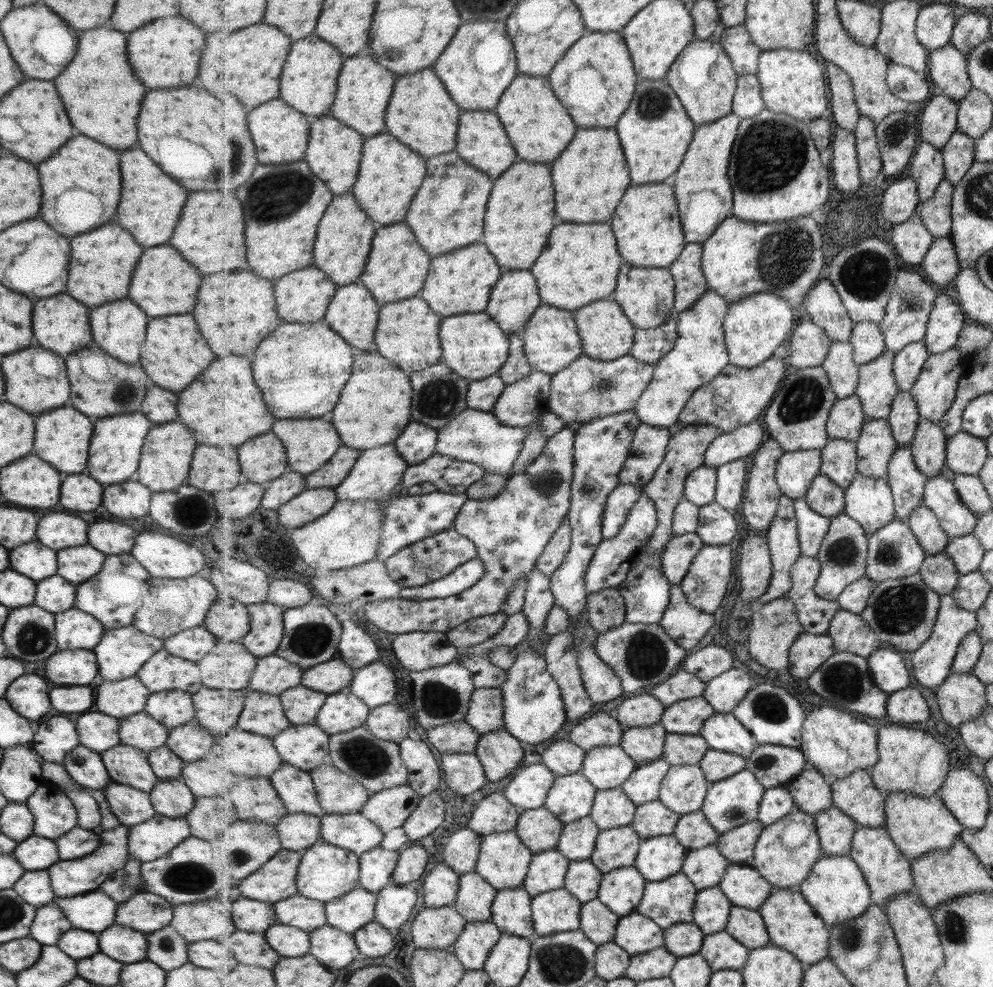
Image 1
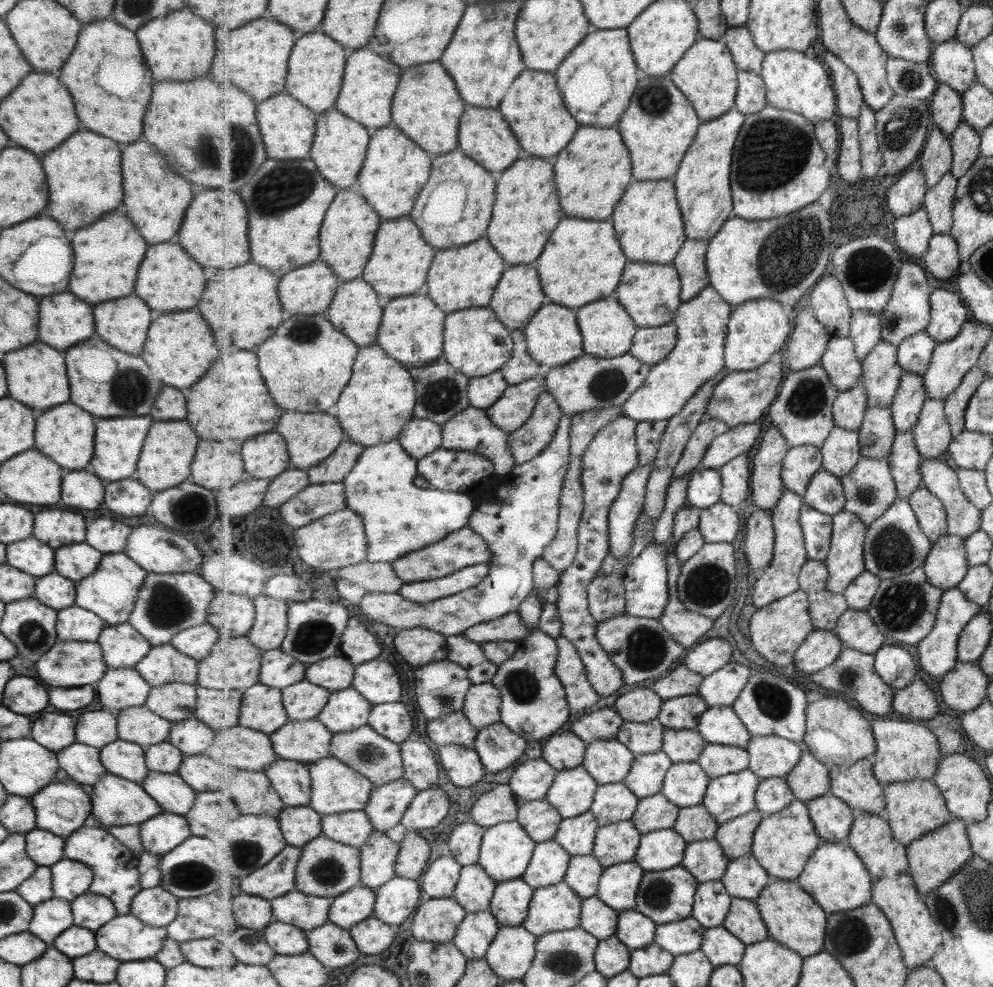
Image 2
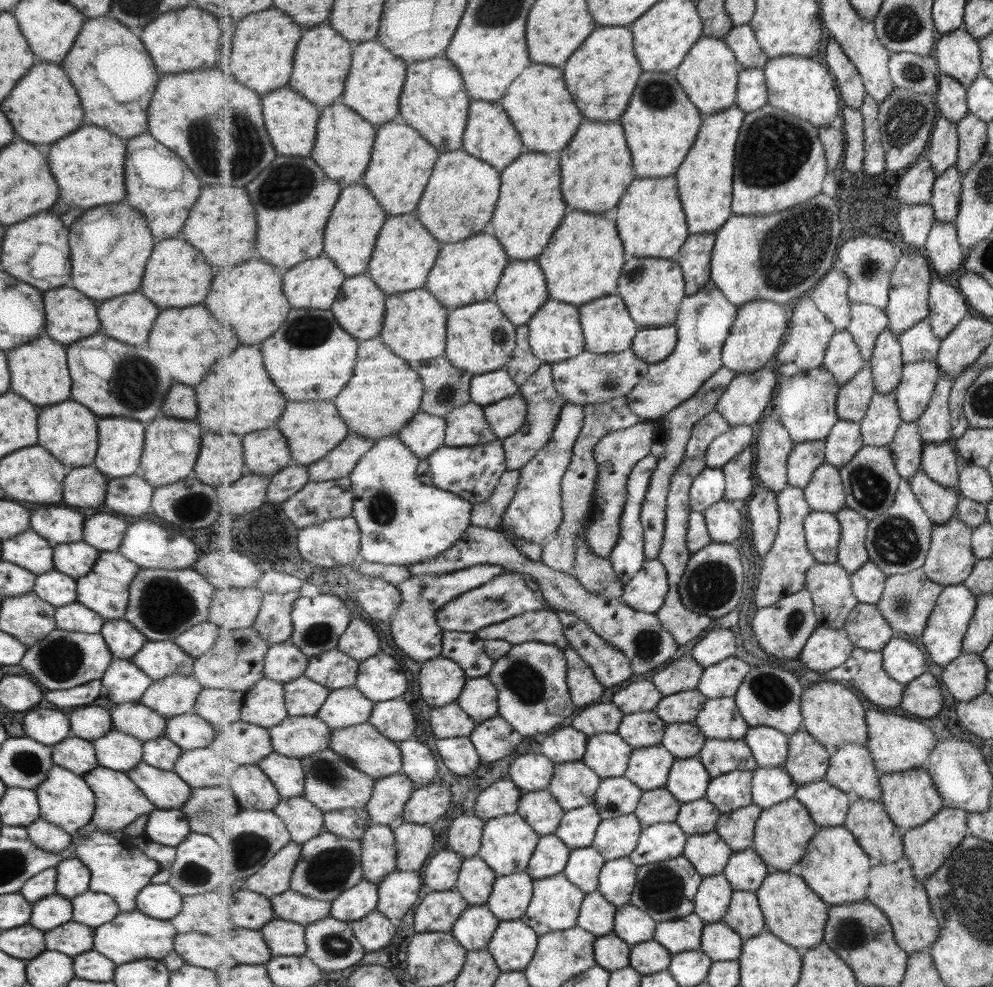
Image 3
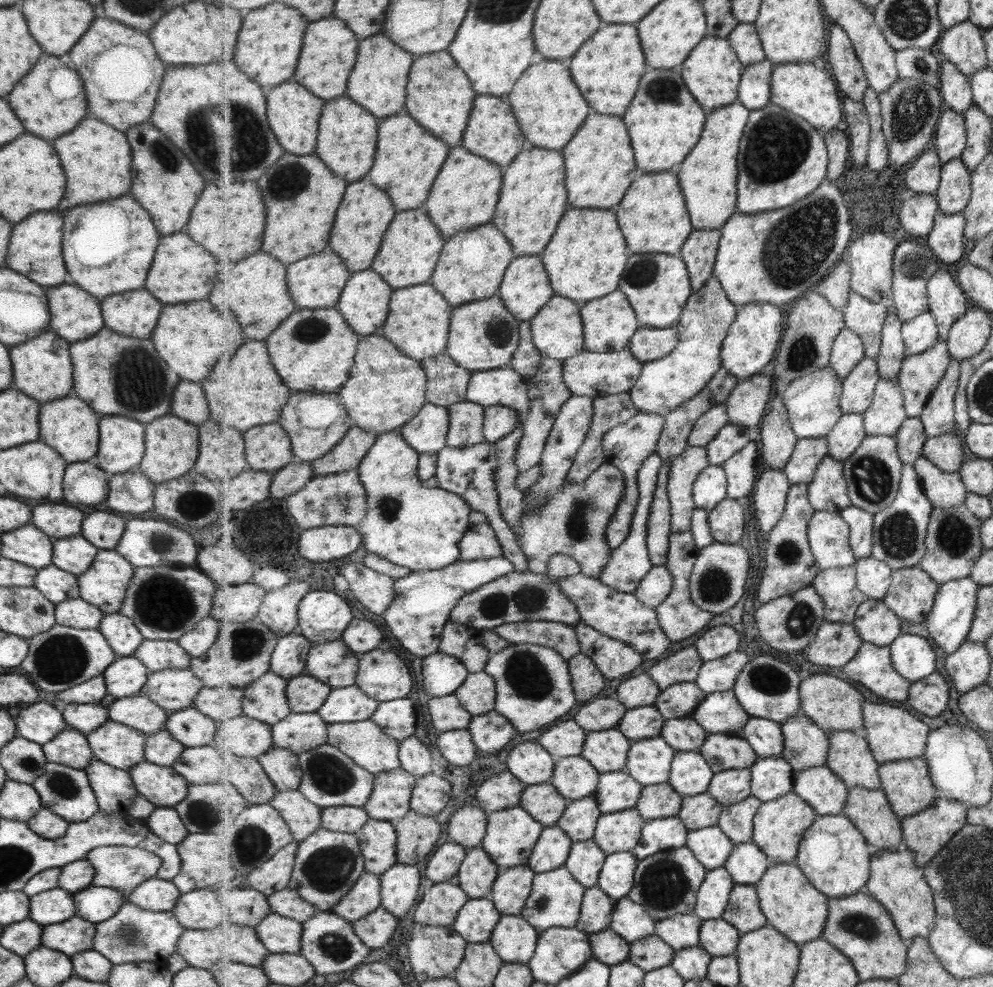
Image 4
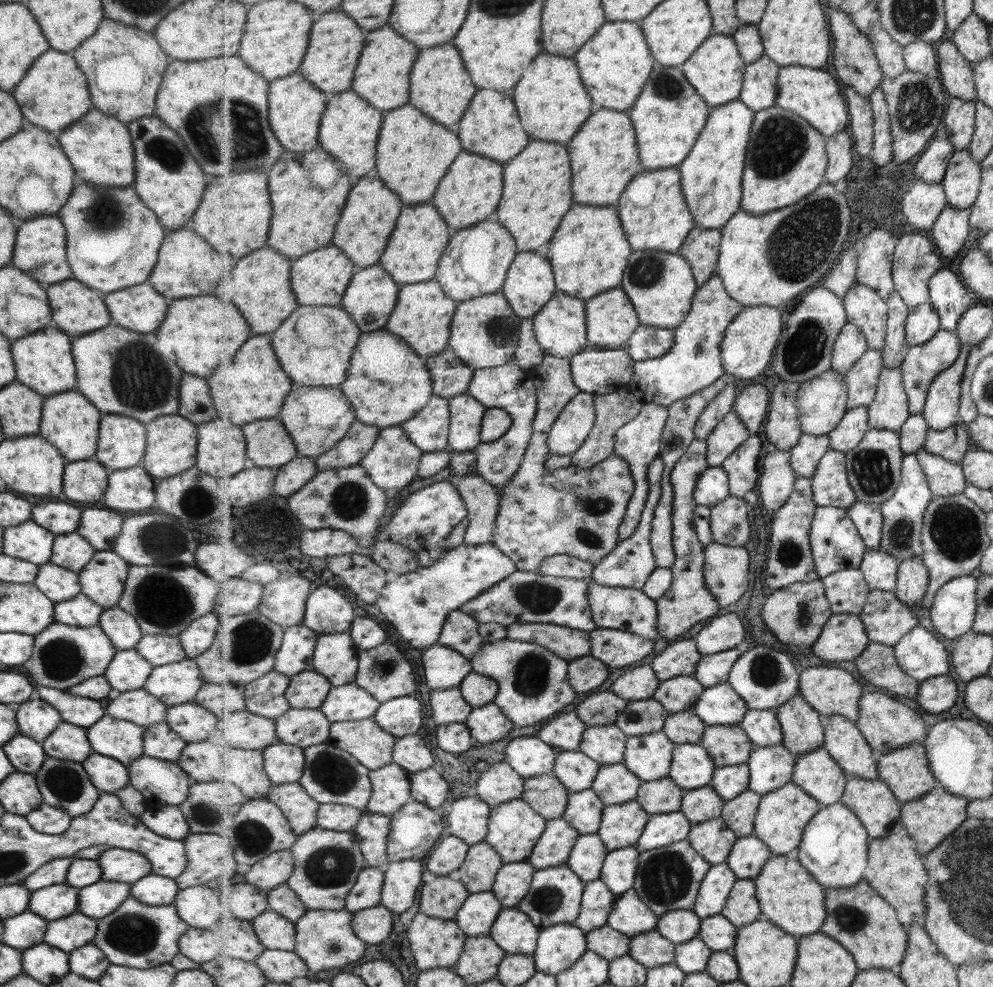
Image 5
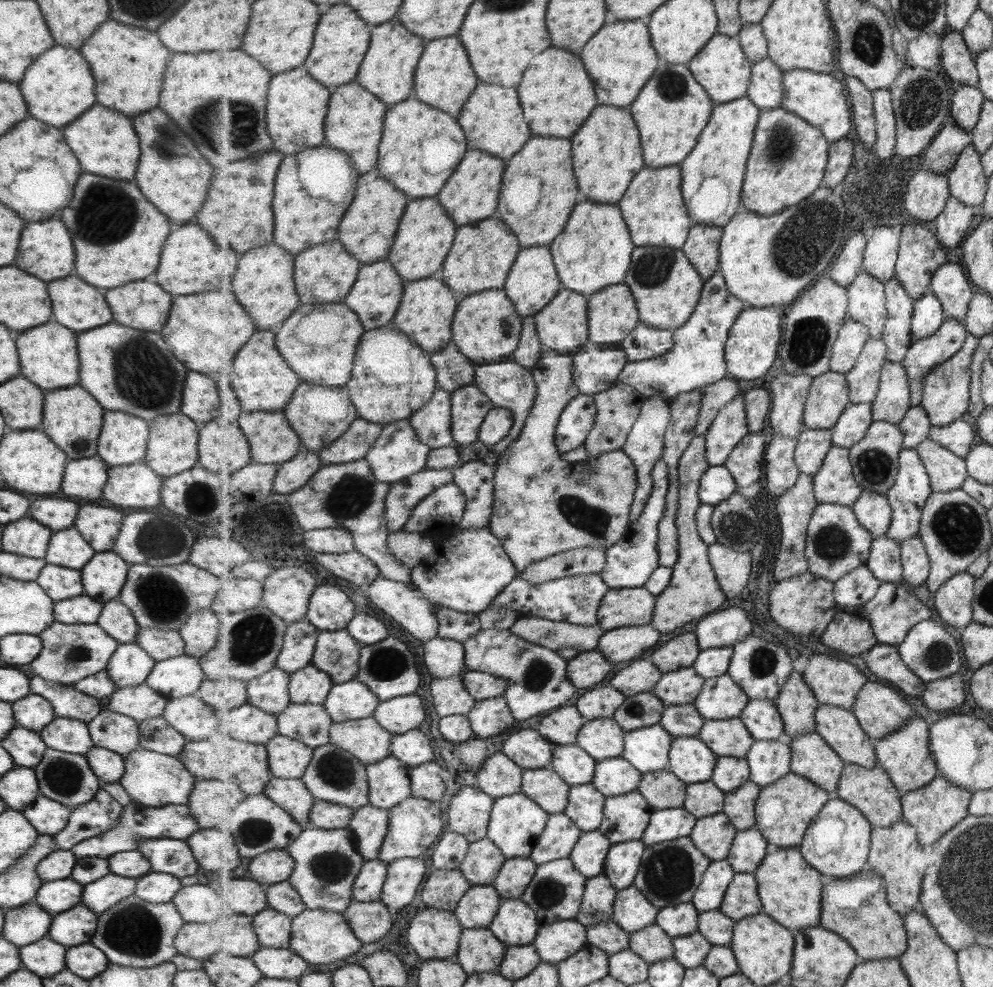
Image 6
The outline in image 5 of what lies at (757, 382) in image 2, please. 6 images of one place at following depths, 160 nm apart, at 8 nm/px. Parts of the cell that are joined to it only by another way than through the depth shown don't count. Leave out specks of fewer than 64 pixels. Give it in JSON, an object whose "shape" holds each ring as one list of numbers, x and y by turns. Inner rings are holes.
{"shape":[[761,384,755,386,743,386,737,395,734,411,739,415,739,418,746,424,752,435,757,434,763,426,763,420,768,418,769,412,769,396,767,388]]}

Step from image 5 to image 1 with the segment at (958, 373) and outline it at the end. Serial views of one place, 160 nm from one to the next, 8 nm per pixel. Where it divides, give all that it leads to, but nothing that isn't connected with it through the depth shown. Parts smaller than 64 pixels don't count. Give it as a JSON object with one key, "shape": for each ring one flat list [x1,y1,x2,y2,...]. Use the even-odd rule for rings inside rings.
{"shape":[[926,418,920,420,910,447,919,470,928,478,940,474,945,466,947,443,948,436,939,423]]}

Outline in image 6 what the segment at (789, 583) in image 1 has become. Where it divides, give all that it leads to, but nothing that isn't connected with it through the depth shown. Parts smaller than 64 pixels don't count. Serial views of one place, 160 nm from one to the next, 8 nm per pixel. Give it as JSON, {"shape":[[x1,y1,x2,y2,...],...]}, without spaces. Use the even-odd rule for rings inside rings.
{"shape":[[802,473,793,488,779,496,778,511,782,517,783,544,781,544,779,556,776,556,775,566,773,567,775,581,783,581,810,572,806,556,808,527,818,504,818,499,814,493,814,475,805,473]]}

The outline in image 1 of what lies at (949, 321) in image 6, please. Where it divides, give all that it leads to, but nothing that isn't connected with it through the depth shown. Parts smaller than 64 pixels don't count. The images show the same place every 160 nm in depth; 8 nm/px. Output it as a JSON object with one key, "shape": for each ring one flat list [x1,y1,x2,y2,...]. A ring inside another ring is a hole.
{"shape":[[899,391,887,419,898,441,898,446,906,446,913,442,922,418,918,409,918,401,910,391]]}

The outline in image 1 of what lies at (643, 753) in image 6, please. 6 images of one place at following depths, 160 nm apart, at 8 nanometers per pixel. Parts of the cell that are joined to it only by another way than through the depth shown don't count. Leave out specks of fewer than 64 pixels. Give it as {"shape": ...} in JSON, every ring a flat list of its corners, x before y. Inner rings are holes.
{"shape":[[663,758,645,760,637,764,638,767,621,788,637,806,660,800,660,788,672,764]]}

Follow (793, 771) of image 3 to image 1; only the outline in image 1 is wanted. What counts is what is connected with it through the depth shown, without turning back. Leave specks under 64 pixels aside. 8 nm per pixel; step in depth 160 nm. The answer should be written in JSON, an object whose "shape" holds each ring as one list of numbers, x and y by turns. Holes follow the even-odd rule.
{"shape":[[808,766,787,787,794,796,797,808,803,812,817,815,834,806,832,785,827,782,823,773,813,767]]}

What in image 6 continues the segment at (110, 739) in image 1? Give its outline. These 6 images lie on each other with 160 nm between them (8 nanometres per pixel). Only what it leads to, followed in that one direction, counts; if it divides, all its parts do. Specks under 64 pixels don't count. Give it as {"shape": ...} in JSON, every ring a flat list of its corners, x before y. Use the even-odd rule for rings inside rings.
{"shape":[[37,675,28,680,30,694,37,694,47,700,54,710,54,716,88,723,97,716,99,701,75,691,72,686,49,683]]}

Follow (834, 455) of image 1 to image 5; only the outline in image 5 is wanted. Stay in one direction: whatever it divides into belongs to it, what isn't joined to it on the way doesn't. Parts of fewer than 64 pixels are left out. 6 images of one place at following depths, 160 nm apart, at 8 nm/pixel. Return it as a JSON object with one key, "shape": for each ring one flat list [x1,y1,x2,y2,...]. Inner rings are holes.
{"shape":[[849,408,839,426,828,434,831,449,846,453,851,452,859,446,870,429,869,408]]}

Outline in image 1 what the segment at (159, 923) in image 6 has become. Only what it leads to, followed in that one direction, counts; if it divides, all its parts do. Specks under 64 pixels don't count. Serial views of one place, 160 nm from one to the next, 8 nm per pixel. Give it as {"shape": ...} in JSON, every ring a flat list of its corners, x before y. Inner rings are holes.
{"shape":[[112,924,99,932,99,950,113,960,124,964,142,961,146,958,147,941,145,933,132,928]]}

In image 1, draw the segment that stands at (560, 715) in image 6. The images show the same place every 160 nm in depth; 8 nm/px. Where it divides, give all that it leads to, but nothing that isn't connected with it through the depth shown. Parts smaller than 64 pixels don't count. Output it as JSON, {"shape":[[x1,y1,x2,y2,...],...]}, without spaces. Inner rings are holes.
{"shape":[[561,739,552,741,545,748,541,762,545,763,557,776,567,776,581,772,585,759,586,752,578,744]]}

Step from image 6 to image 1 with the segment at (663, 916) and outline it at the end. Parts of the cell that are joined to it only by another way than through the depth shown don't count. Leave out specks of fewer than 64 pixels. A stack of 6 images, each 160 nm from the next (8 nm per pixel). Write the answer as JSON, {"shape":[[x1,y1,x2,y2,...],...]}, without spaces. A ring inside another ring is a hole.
{"shape":[[694,922,677,923,664,929,665,948,678,957,693,956,702,950,706,934]]}

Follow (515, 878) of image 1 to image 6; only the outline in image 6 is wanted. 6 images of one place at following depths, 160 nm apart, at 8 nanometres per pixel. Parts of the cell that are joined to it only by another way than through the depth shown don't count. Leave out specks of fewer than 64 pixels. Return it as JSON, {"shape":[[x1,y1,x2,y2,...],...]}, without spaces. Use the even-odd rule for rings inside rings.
{"shape":[[523,792,511,796,502,796,495,799,488,837,498,845,507,859,530,858,549,819,550,813,543,810,537,802]]}

